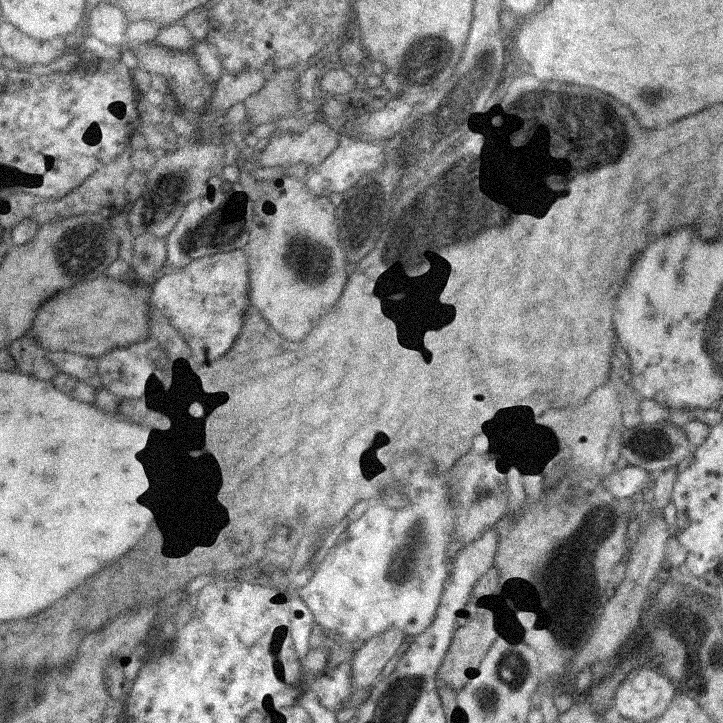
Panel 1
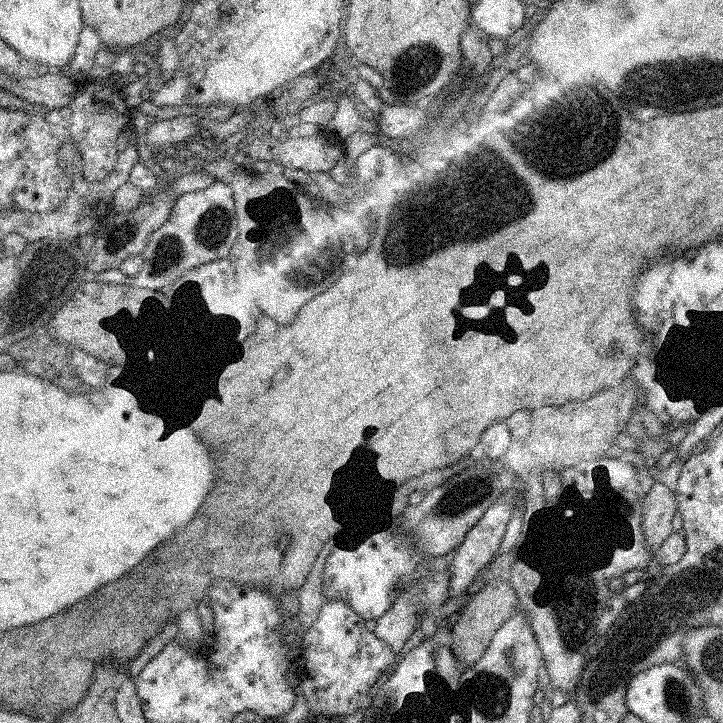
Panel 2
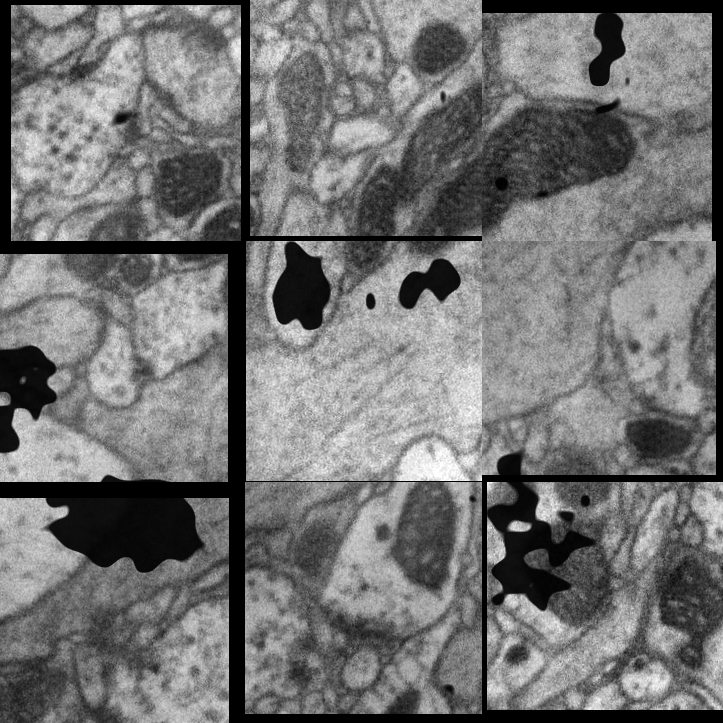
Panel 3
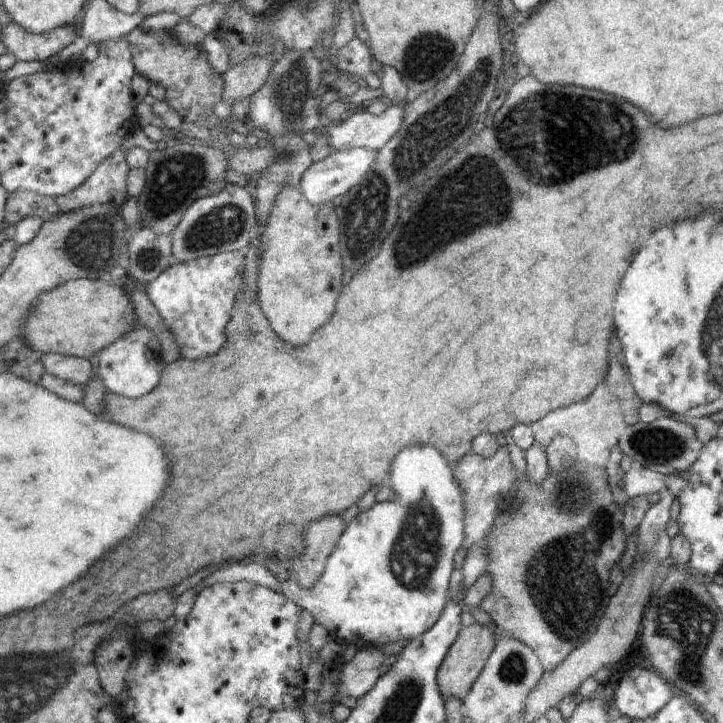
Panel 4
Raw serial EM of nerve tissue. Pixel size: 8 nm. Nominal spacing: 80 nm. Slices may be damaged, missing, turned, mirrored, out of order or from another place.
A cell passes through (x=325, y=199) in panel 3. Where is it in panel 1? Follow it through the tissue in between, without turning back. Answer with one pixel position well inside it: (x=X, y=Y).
(x=341, y=170)

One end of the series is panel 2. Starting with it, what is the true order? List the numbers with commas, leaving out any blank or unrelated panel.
2, 1, 4, 3

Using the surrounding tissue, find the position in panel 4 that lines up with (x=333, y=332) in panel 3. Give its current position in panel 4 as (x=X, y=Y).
(x=328, y=333)

